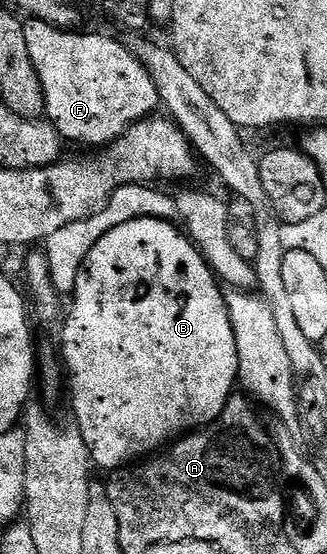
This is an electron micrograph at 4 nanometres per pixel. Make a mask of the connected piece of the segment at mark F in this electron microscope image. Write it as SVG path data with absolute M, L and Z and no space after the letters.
M30 18L23 20L23 29L25 30L25 42L29 45L29 58L33 58L33 66L41 78L41 86L43 87L45 102L47 103L47 111L45 113L46 119L56 128L56 130L58 130L64 141L71 142L71 140L76 140L79 144L110 146L115 143L118 136L125 135L138 120L148 119L148 117L160 107L157 86L153 86L153 78L149 78L145 66L141 66L141 62L137 57L127 49L126 43L119 41L118 44L111 36L94 36L91 32L83 32L84 30L64 30L62 28L55 28L44 20L32 20Z

